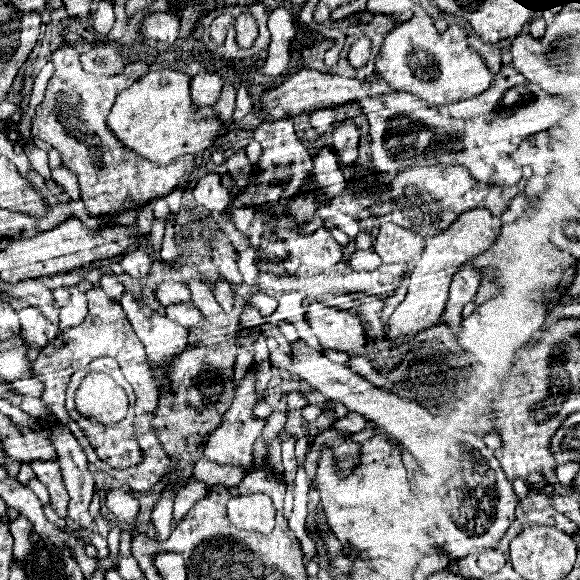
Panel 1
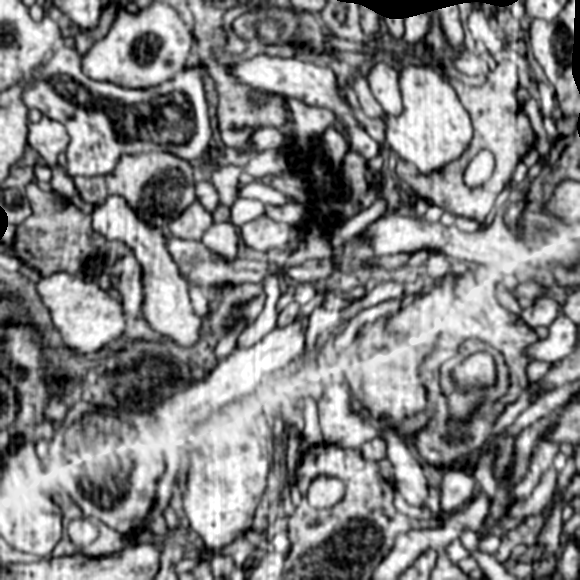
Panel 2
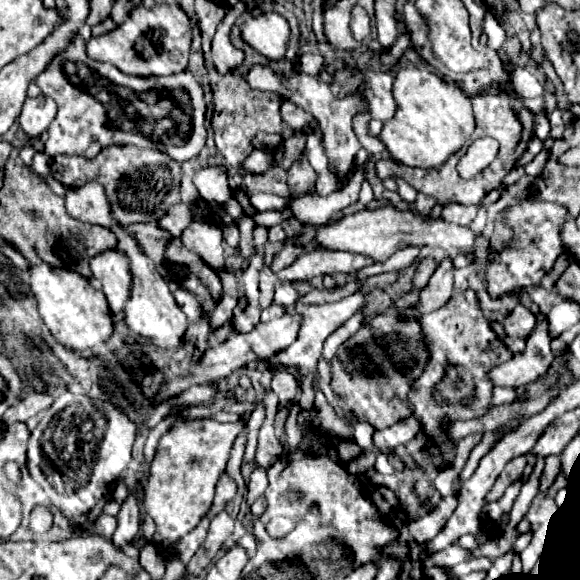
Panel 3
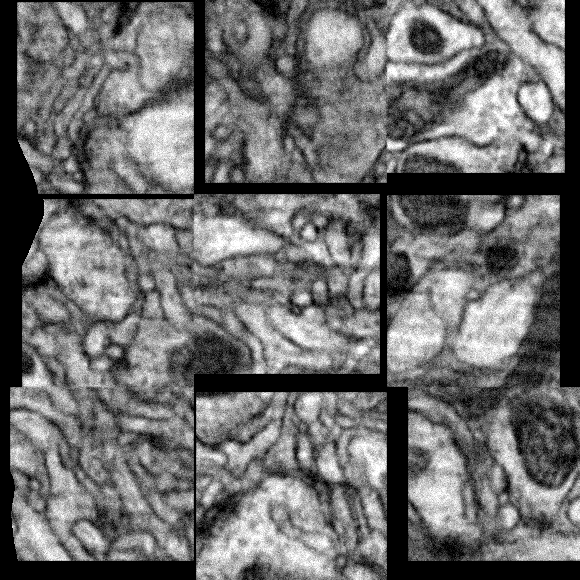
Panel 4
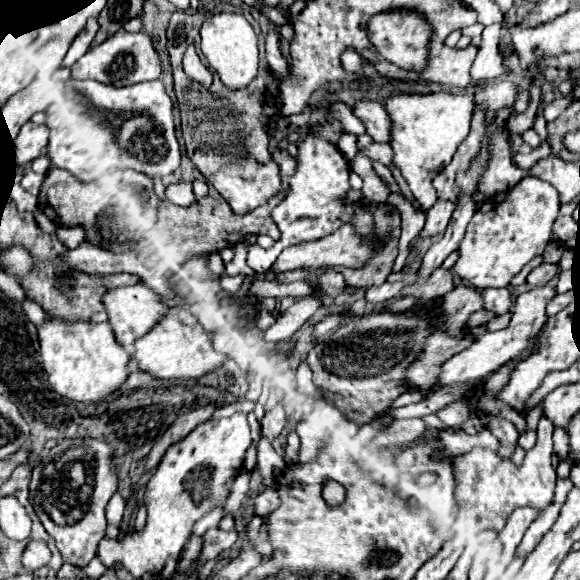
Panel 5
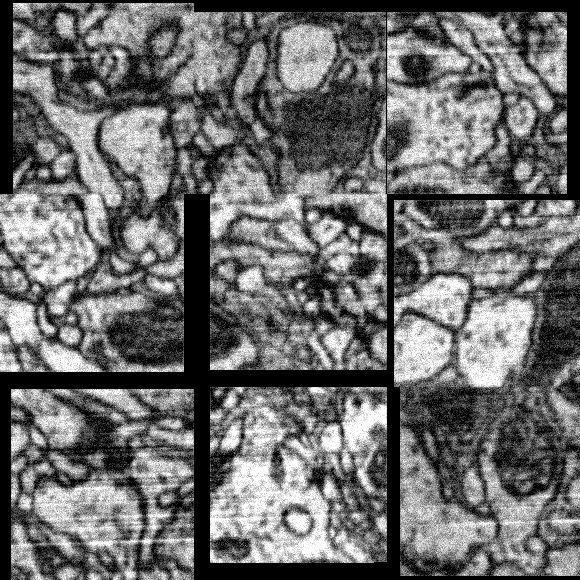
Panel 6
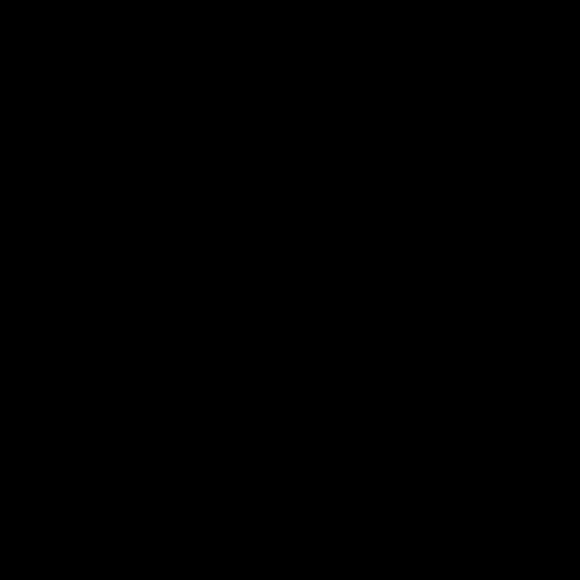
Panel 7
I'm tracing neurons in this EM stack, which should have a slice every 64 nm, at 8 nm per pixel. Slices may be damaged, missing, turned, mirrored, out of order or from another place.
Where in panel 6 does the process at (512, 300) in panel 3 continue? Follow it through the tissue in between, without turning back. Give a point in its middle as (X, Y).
(156, 352)

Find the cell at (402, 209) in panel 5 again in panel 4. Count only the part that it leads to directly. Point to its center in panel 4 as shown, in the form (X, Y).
(185, 239)

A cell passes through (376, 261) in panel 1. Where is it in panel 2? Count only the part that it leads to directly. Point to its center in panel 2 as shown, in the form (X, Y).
(223, 238)

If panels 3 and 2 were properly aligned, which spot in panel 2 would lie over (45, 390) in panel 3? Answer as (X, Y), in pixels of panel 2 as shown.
(56, 402)

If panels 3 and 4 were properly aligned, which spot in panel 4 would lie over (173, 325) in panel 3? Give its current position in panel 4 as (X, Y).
(399, 337)

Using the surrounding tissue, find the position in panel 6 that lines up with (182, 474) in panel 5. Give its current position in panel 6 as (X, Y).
(405, 462)

